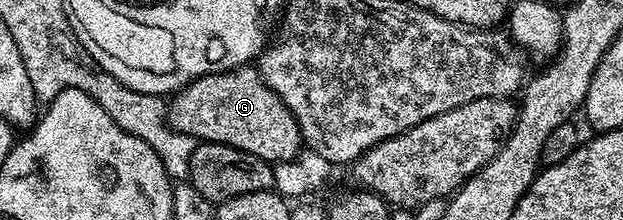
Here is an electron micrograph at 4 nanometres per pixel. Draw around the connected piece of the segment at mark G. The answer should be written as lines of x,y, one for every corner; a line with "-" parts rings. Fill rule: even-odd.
246,65
232,71
218,71
216,75
201,75
197,79
192,79
186,87
180,88
176,94
177,96
175,96
173,100
170,98
167,103
167,118
169,126
179,133
193,136
194,140
204,141
206,143
222,143
223,145
231,145
235,149
243,149
243,153
255,153
255,157
259,157
263,161
267,161
274,165
296,160
299,152
302,150
303,140
301,138
301,130
295,121
295,117
291,111
287,109
287,105
283,105
283,101
279,96
261,80
261,76
257,74
256,70
254,70
252,66

